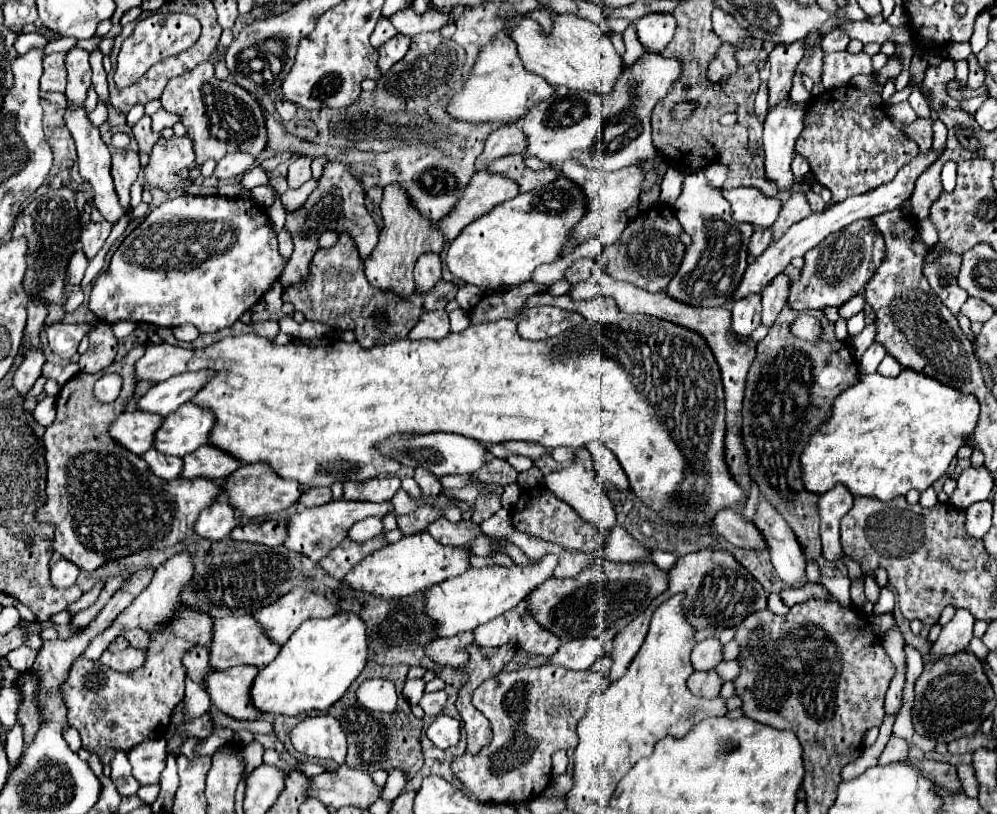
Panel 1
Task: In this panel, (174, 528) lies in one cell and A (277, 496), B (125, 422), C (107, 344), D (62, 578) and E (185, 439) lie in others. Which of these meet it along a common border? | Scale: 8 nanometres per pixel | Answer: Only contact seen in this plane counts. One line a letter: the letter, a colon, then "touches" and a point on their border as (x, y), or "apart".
A: touches (222, 490)
B: touches (118, 442)
C: touches (96, 371)
D: touches (72, 562)
E: apart

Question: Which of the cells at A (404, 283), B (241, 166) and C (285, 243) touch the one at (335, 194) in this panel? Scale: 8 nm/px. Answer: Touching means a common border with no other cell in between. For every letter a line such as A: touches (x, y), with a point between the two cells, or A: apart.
A: touches (376, 245)
B: apart
C: touches (291, 239)

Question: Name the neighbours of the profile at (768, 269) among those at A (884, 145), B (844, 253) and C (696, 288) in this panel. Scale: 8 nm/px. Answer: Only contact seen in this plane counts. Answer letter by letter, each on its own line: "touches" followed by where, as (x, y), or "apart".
A: touches (875, 187)
B: touches (837, 232)
C: touches (739, 282)

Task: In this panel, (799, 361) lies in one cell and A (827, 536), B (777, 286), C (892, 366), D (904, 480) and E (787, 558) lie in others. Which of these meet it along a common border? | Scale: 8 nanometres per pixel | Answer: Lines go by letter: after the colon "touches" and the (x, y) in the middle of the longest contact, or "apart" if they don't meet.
A: touches (819, 525)
B: touches (775, 318)
C: apart
D: touches (801, 466)
E: touches (787, 524)

